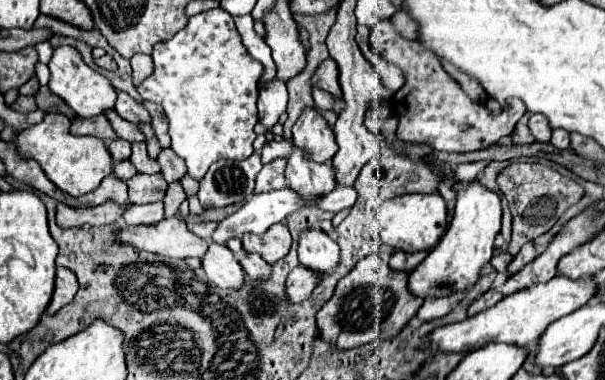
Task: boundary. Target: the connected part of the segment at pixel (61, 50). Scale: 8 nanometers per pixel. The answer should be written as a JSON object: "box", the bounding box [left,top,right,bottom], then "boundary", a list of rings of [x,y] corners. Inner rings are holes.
{"box":[49,45,115,117],"boundary":[[[61,45],[53,49],[53,57],[49,61],[49,71],[51,71],[51,79],[49,79],[49,89],[59,95],[79,117],[95,117],[101,115],[105,109],[111,109],[115,105],[115,89],[109,83],[107,77],[103,77],[101,73],[97,73],[95,69],[91,69],[81,53],[71,47],[71,45]]]}

